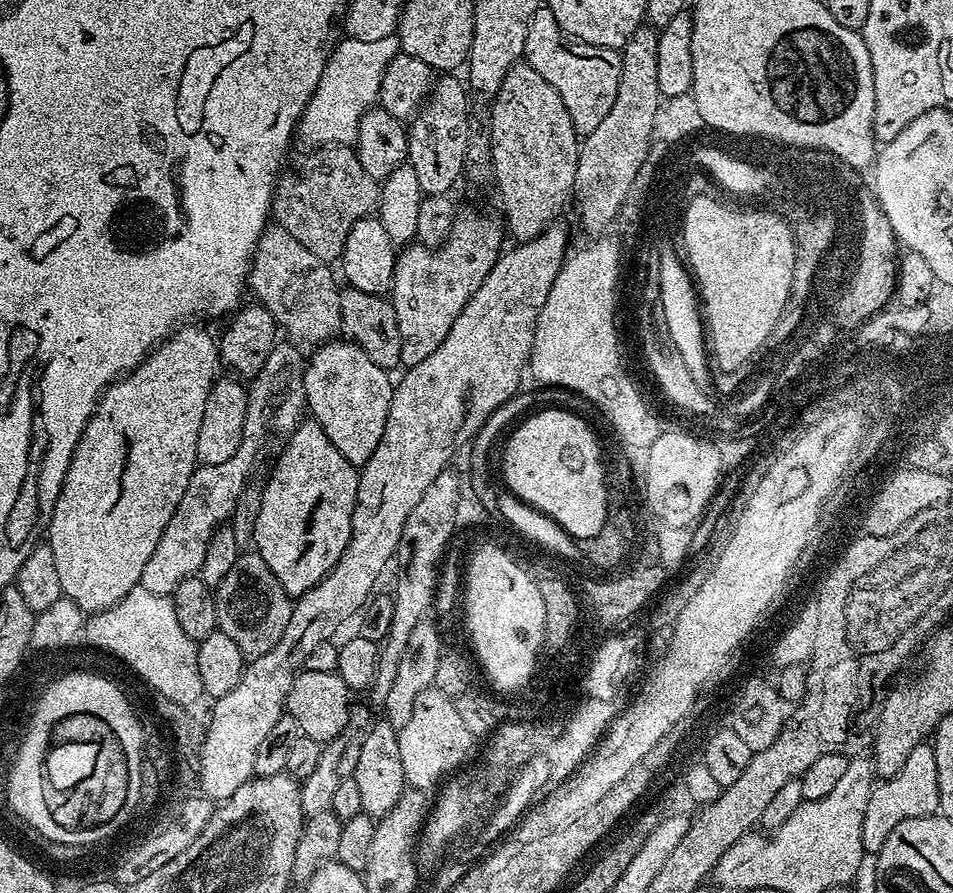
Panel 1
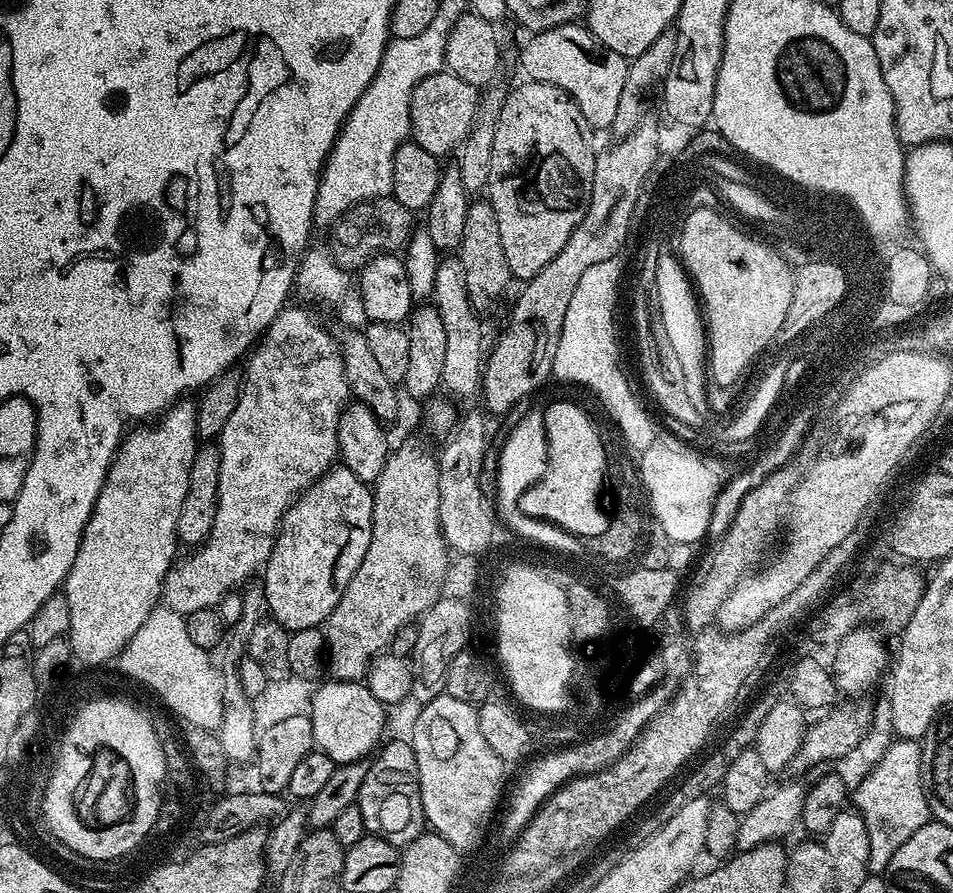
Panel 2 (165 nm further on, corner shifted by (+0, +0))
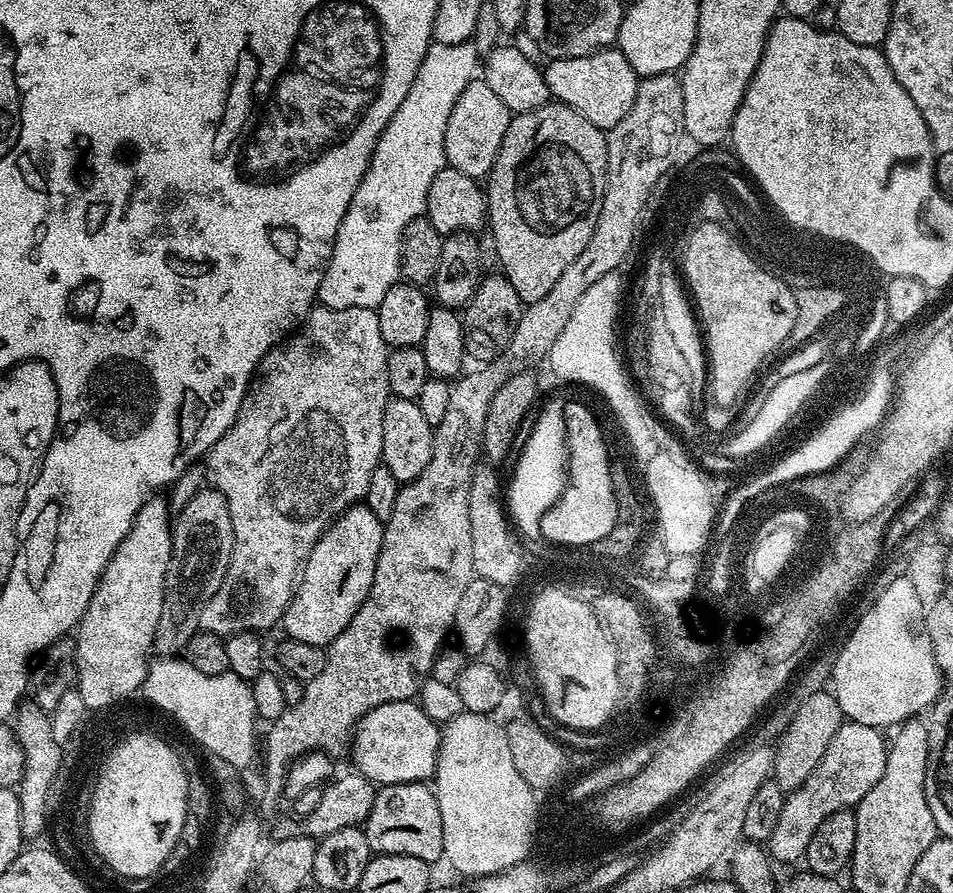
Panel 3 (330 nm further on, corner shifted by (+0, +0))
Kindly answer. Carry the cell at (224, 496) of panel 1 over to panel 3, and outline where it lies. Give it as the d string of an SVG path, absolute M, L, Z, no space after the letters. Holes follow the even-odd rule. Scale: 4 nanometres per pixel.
M323 306L313 307L312 311L309 312L308 317L304 319L302 327L291 333L287 338L276 344L269 352L262 358L260 365L256 367L256 374L252 378L251 384L248 386L248 393L244 395L244 401L242 406L238 410L236 420L230 426L230 430L226 430L226 434L222 434L222 438L217 442L212 449L209 450L206 457L206 467L208 470L208 479L211 487L218 489L224 497L228 499L228 505L230 506L230 522L232 523L232 529L234 530L234 546L232 547L232 553L230 554L230 566L226 570L226 578L222 578L222 586L217 590L215 599L212 600L207 612L204 612L204 624L207 624L205 632L209 632L211 628L214 628L214 634L223 636L225 638L229 636L236 636L239 634L236 628L240 629L241 632L255 632L257 634L263 633L263 628L272 628L281 623L283 617L283 609L281 607L274 608L273 605L278 603L283 605L287 598L291 595L292 588L299 579L299 575L304 567L305 562L308 561L308 555L310 550L314 550L314 546L318 542L321 532L325 532L332 524L334 520L337 520L347 508L352 507L354 504L361 503L367 497L368 487L370 486L370 478L374 478L374 470L381 467L384 455L382 454L382 446L384 442L382 440L382 418L386 414L386 406L390 399L390 393L388 391L388 353L390 349L388 344L382 338L382 330L378 327L378 314L375 308L347 308L346 310L334 310L333 308L326 308Z

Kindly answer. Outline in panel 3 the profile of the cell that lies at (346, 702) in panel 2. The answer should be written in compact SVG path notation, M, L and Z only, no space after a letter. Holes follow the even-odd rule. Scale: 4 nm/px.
M415 699L391 700L371 708L352 735L351 767L377 786L419 784L436 775L441 725L421 710Z

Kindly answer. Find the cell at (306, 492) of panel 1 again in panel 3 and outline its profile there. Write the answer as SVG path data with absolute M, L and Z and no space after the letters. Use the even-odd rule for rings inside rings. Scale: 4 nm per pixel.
M364 502L347 508L325 532L321 532L283 609L282 628L288 631L287 639L324 648L346 630L374 582L383 537L383 523Z

